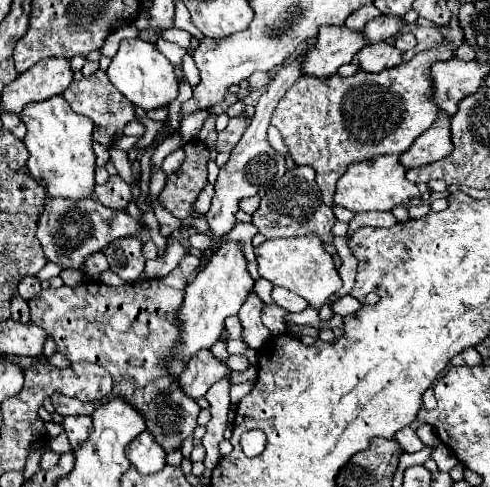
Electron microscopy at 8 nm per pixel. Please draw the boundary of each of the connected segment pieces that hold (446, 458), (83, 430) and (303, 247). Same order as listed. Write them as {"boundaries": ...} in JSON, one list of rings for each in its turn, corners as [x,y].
{"boundaries":[[[[439,443],[437,447],[433,447],[431,459],[435,459],[435,463],[437,463],[437,467],[441,471],[449,471],[451,467],[455,467],[459,463],[457,457],[455,457],[455,453],[447,445],[443,445],[443,443]]],[[[65,417],[63,427],[71,447],[79,449],[79,441],[87,441],[87,433],[91,433],[91,417]]],[[[315,235],[295,237],[295,239],[271,239],[255,247],[257,265],[261,277],[277,287],[285,287],[309,301],[311,307],[323,307],[323,303],[341,287],[341,277],[333,263],[329,251],[325,251],[323,241]]]]}

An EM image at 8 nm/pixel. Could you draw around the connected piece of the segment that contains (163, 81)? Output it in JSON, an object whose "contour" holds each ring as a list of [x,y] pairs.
{"contour":[[[123,39],[119,45],[117,55],[113,57],[109,69],[107,69],[109,81],[137,107],[149,111],[149,109],[157,109],[163,107],[167,103],[171,103],[177,97],[177,77],[173,71],[173,65],[169,63],[169,59],[153,45],[147,43],[143,39]]]}

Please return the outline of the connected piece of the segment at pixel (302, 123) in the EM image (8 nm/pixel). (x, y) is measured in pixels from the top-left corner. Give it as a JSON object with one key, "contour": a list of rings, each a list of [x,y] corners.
{"contour":[[[437,45],[435,49],[417,53],[411,61],[383,73],[365,73],[359,69],[353,77],[333,75],[325,83],[315,77],[299,77],[299,81],[291,85],[279,101],[271,123],[281,131],[293,161],[317,171],[317,185],[325,205],[335,205],[335,183],[351,163],[369,161],[377,155],[401,155],[433,125],[437,107],[431,99],[431,79],[427,69],[433,61],[453,57],[449,45]]]}

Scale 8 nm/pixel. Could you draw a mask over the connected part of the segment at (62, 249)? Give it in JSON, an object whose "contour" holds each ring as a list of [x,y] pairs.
{"contour":[[[45,199],[45,211],[39,219],[37,239],[43,245],[45,257],[63,269],[79,269],[83,259],[95,251],[105,249],[111,241],[125,235],[139,235],[143,225],[133,219],[127,211],[107,209],[101,201],[81,199],[81,201],[63,201],[63,199]]]}

